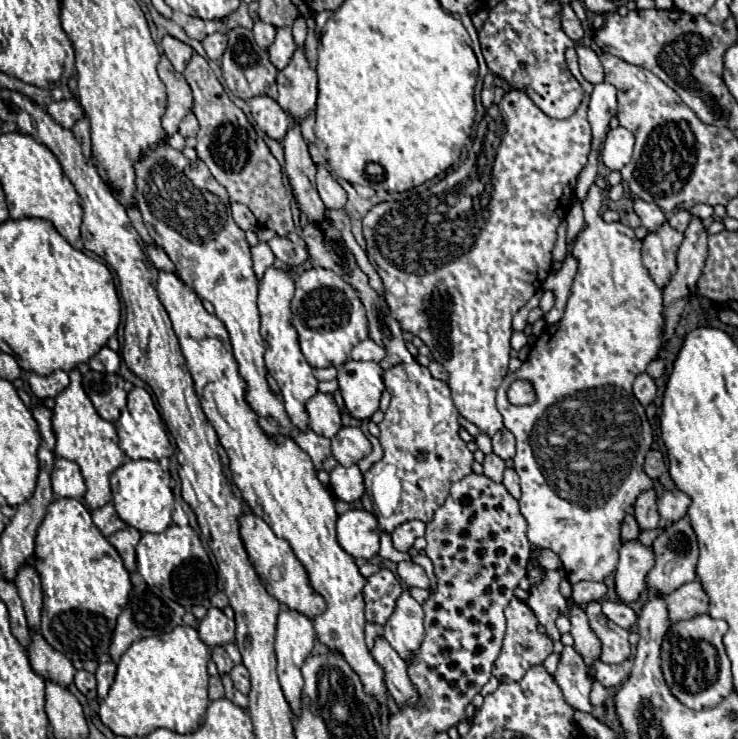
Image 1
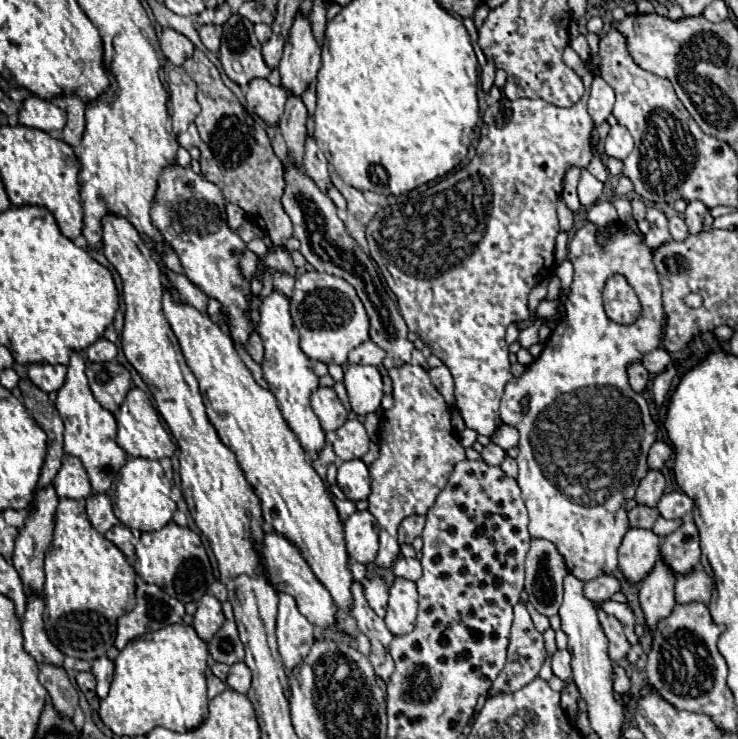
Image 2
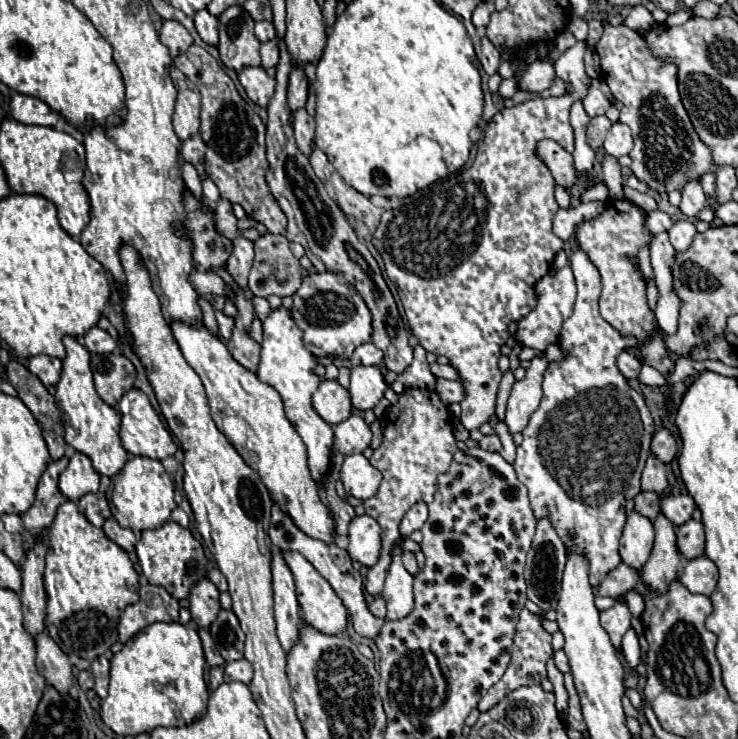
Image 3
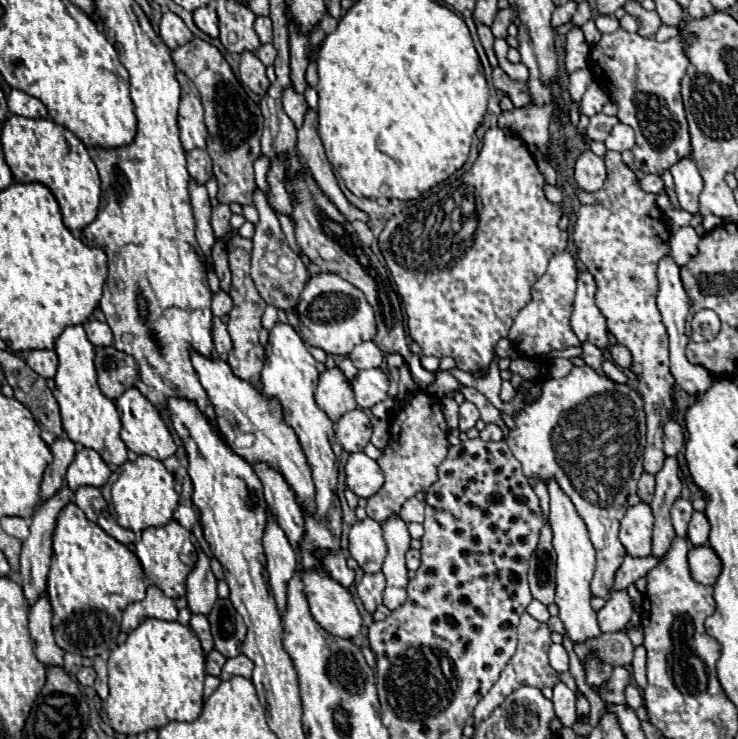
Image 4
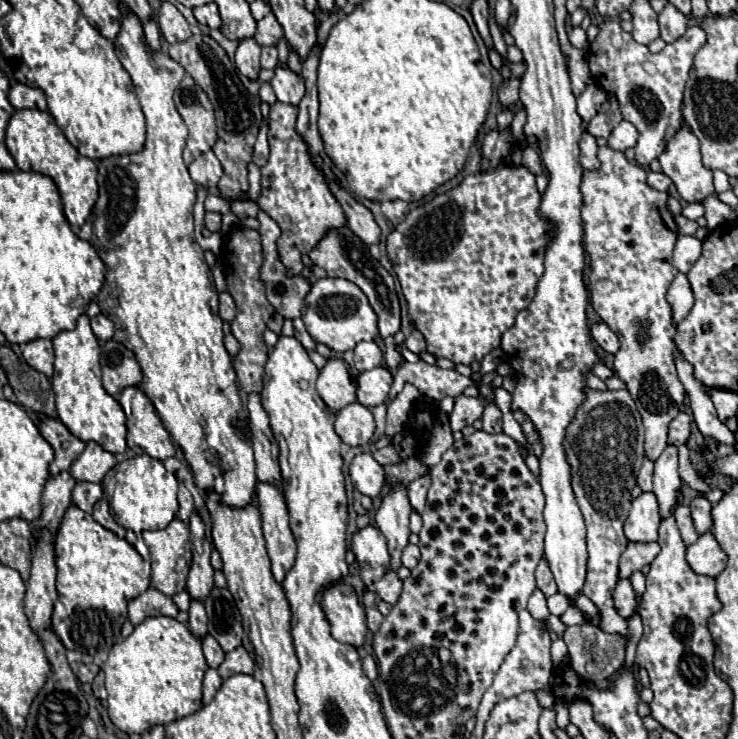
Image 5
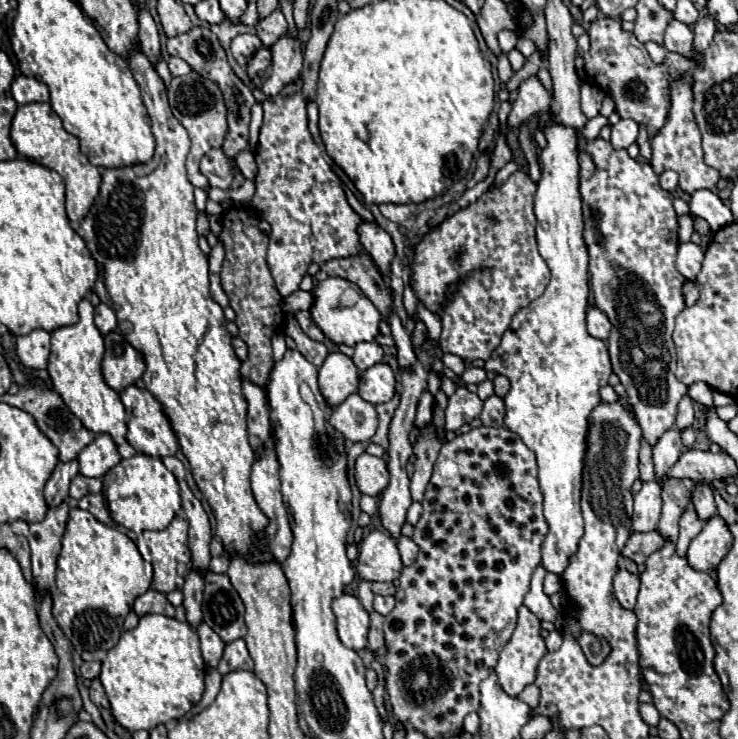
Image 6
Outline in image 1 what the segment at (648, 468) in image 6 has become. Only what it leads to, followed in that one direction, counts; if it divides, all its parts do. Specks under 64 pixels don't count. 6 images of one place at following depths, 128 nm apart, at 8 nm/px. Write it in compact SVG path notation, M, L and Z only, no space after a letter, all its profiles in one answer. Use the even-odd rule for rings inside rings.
M626 514L624 518L624 524L622 524L622 540L632 540L632 538L638 538L638 534L642 532L642 528L638 526L636 518L632 514Z

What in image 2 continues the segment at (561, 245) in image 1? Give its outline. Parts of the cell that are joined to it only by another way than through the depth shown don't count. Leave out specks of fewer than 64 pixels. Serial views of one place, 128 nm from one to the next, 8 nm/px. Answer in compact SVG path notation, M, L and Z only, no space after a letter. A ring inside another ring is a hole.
M558 198L558 220L560 220L560 230L566 230L566 232L570 232L572 230L572 222L574 222L574 214L572 214L572 210L564 204L564 200L562 198Z

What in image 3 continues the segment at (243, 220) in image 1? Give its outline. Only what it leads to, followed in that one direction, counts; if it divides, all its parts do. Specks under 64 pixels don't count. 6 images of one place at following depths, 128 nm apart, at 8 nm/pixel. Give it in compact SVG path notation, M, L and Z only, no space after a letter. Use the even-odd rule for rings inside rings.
M218 200L216 210L214 210L214 226L220 236L224 238L236 238L238 228L236 228L236 216L232 212L232 204L228 200Z

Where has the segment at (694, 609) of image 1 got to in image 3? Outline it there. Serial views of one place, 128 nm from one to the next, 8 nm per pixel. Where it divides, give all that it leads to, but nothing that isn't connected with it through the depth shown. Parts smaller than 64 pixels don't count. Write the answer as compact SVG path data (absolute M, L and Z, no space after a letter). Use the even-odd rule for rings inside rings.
M698 556L686 562L680 580L690 592L710 596L718 582L718 568L710 558Z

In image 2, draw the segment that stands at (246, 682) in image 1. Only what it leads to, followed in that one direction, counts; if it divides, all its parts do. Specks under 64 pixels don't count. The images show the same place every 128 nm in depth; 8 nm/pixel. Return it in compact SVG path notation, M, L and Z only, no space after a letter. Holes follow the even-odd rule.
M236 662L236 664L230 666L230 672L226 676L226 684L232 690L238 690L238 692L246 694L248 688L250 688L250 680L252 680L252 672L248 670L248 666L244 662Z

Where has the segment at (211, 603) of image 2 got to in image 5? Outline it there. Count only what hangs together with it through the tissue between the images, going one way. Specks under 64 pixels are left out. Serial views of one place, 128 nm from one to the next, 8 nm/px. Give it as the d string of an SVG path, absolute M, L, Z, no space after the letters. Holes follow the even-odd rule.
M198 512L190 518L190 546L192 546L192 566L188 574L188 594L196 600L204 600L214 586L214 568L210 566L212 544L206 540L206 526Z

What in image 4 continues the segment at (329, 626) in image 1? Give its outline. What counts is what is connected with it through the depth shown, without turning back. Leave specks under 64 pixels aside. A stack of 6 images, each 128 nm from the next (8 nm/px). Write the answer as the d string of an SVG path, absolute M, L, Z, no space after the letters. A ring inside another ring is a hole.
M192 354L192 366L198 372L200 384L204 386L204 390L208 392L210 402L216 408L218 426L220 426L222 434L226 436L226 442L234 448L234 440L240 434L252 434L254 436L254 444L236 448L236 452L250 464L268 462L274 468L280 468L282 476L288 480L290 488L296 492L298 504L304 504L304 500L312 500L314 484L312 484L310 468L308 468L308 462L304 460L304 452L300 448L300 442L296 440L296 434L282 420L280 404L276 400L272 400L272 398L266 400L256 388L252 388L250 384L244 384L244 380L236 378L232 374L232 370L228 368L228 364L222 362L220 358L216 358L216 356L204 358L200 354ZM226 410L230 410L232 413L224 414Z

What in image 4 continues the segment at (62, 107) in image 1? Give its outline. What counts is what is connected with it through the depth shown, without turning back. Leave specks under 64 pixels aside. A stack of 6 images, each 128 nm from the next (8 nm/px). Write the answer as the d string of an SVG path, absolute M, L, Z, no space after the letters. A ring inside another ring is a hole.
M12 90L10 92L8 108L10 108L12 114L26 116L26 118L46 118L48 116L46 106L38 98L34 98L34 96L30 96L22 90Z

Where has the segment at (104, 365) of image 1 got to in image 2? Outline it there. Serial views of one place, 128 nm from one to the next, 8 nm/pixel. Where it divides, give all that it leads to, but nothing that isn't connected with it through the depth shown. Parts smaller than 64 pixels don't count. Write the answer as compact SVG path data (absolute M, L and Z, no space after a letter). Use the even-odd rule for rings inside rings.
M98 338L94 344L90 344L86 350L86 358L90 362L108 362L108 360L114 360L116 358L116 346L106 340L106 338Z

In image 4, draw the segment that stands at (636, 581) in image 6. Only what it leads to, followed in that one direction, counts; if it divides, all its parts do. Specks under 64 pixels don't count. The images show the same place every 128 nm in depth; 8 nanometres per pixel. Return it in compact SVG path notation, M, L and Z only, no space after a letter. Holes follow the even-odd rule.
M614 590L606 600L604 608L598 612L598 626L602 632L624 630L634 612L632 600L626 590Z

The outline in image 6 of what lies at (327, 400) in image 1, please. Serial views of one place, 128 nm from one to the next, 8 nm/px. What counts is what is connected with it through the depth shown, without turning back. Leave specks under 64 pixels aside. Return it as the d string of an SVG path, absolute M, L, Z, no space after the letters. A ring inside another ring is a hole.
M330 352L318 370L318 386L330 406L340 404L358 390L360 372L342 352Z

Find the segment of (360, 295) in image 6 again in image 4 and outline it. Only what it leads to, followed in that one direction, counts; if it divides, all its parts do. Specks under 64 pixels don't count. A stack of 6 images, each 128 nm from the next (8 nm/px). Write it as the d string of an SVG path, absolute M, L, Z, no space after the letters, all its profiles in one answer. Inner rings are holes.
M338 274L312 276L304 292L300 294L296 314L300 318L304 342L310 346L322 348L326 354L348 356L356 344L364 340L372 340L376 336L374 312L366 296L356 286L340 278Z

